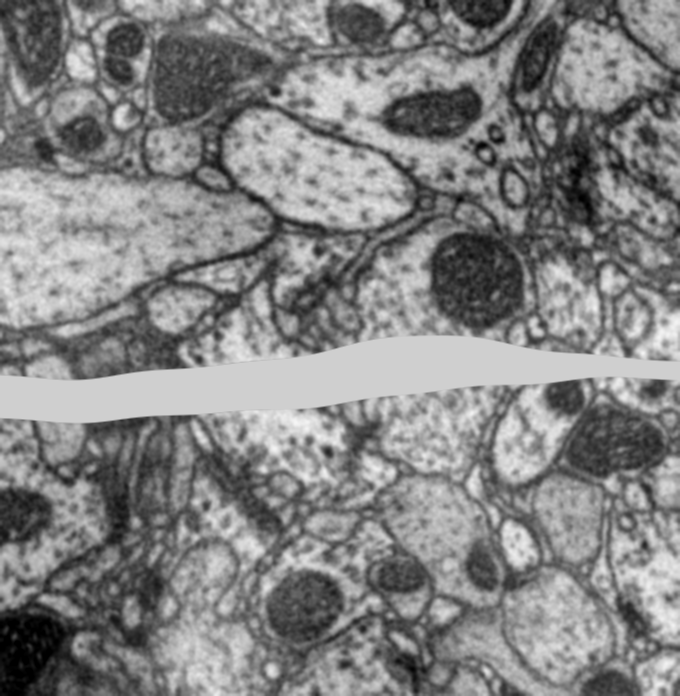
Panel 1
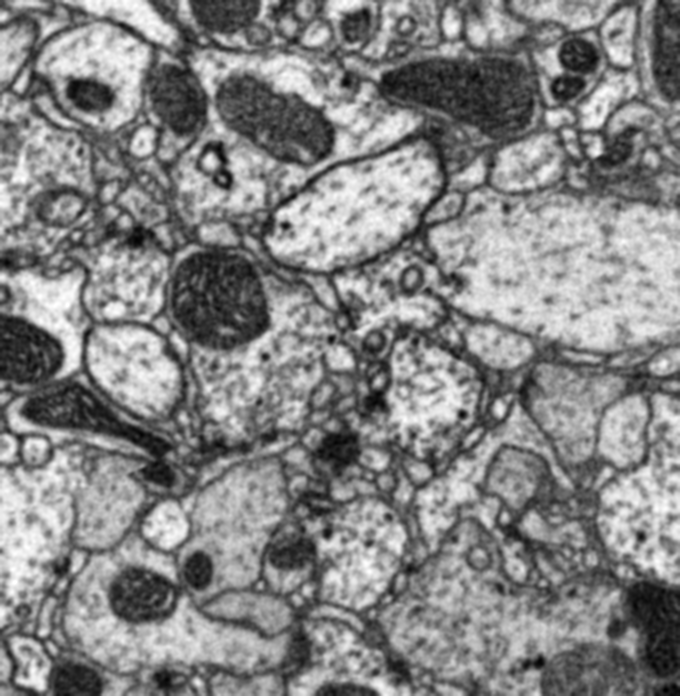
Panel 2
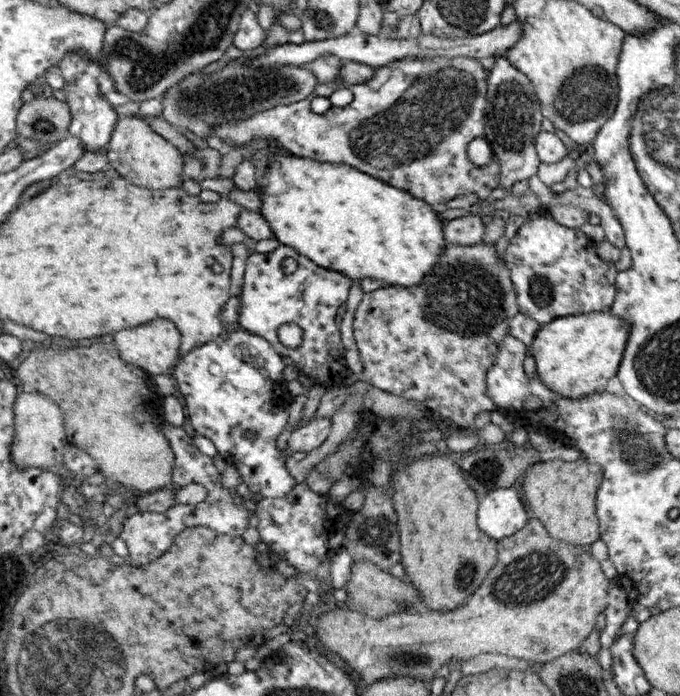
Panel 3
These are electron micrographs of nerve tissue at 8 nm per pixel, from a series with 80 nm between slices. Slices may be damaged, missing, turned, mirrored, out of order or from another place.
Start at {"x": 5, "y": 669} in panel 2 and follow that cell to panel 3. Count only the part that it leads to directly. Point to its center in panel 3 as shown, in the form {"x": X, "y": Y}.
{"x": 675, "y": 648}

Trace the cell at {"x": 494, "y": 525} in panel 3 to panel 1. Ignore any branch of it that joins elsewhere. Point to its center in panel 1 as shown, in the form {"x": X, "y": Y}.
{"x": 520, "y": 550}

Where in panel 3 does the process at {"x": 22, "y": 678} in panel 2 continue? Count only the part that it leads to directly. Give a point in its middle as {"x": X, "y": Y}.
{"x": 626, "y": 674}

